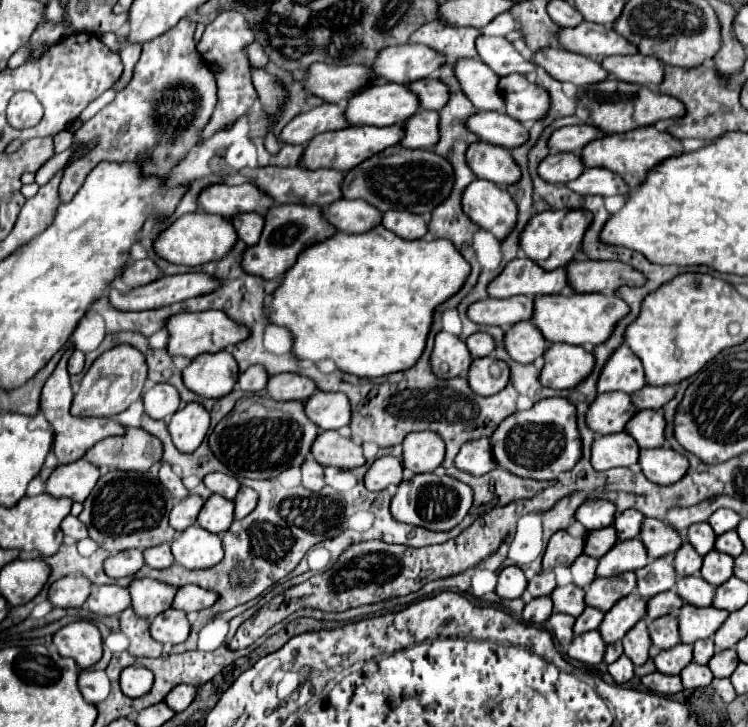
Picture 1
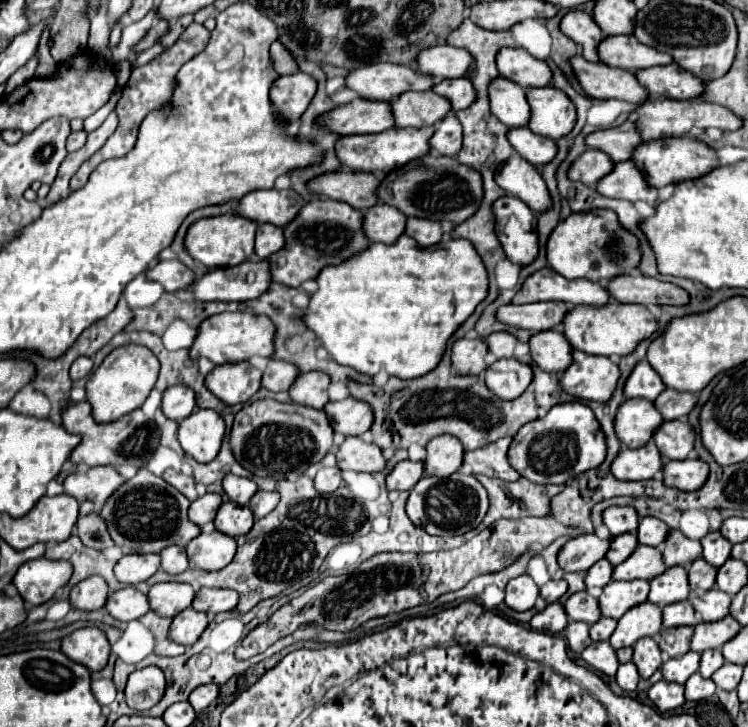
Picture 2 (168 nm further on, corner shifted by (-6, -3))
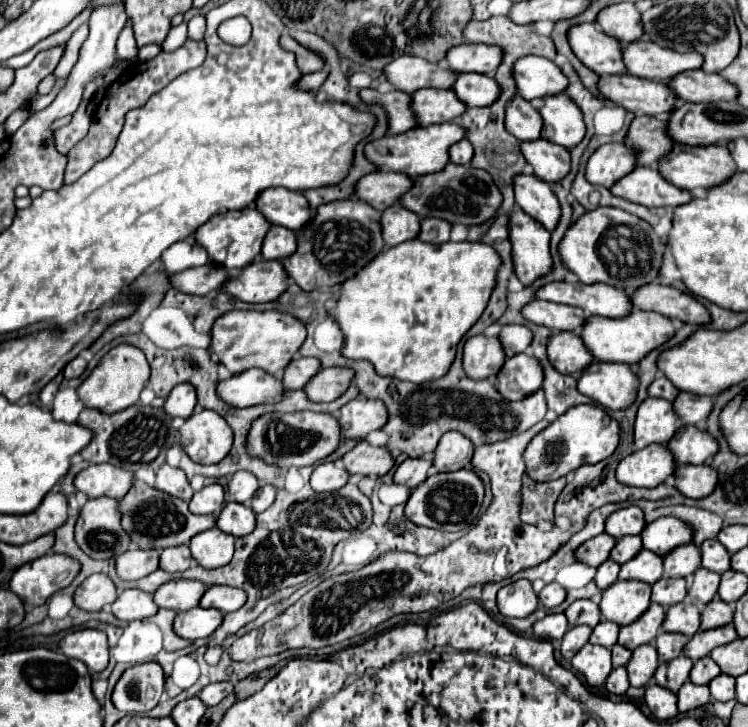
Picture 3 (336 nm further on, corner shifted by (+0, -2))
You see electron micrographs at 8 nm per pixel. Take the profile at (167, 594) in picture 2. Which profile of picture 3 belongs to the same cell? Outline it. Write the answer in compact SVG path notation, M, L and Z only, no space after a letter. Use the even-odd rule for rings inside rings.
M172 580L156 590L154 600L160 608L170 608L176 612L184 612L196 608L200 596L206 592L208 586L200 580Z

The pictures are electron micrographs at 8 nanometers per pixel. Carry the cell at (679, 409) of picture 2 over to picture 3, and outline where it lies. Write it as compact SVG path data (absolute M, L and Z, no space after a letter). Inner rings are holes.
M680 392L680 396L672 404L674 404L680 420L684 420L684 426L696 426L698 422L704 422L710 416L712 406L714 406L714 398L696 396L690 392Z

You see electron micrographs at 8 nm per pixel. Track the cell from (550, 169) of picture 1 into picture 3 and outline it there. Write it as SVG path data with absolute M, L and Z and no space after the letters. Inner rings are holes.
M604 144L588 160L586 176L588 182L604 188L612 188L620 178L630 174L638 164L638 150L624 144Z

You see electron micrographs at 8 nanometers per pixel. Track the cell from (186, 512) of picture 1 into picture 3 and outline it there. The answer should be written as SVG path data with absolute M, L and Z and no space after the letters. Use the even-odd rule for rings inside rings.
M220 484L204 486L190 500L190 512L194 514L216 514L224 504L224 488Z

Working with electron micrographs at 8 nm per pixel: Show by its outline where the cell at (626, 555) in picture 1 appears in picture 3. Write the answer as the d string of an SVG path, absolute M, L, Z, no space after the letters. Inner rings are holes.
M640 550L632 560L624 562L620 568L620 580L640 580L646 584L654 584L662 578L662 558L654 552Z

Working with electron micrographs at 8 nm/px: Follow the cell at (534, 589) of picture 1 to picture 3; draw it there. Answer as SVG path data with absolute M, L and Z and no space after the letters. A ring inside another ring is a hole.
M546 584L542 590L540 590L540 594L538 594L538 598L540 598L540 604L542 606L546 606L546 608L556 608L556 606L560 606L562 602L564 602L564 598L566 598L566 590L560 586L560 584Z

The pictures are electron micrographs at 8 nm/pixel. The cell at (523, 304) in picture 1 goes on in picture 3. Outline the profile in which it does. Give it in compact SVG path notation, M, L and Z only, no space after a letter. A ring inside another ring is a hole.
M534 300L524 306L522 310L524 318L528 318L534 324L542 324L550 328L552 332L564 332L564 330L578 330L586 322L586 312L574 306L564 306L556 302L544 302Z

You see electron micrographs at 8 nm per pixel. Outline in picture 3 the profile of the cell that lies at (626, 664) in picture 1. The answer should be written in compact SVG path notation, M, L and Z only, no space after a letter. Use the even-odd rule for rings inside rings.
M614 668L614 672L606 680L606 690L612 694L626 694L628 690L628 672L626 668Z

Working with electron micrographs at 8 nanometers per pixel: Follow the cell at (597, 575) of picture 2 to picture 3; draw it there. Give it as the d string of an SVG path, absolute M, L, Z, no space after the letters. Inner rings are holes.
M606 560L604 564L598 566L598 572L596 572L596 586L600 590L608 588L610 584L614 584L618 580L618 572L620 572L620 564L614 562L614 560Z

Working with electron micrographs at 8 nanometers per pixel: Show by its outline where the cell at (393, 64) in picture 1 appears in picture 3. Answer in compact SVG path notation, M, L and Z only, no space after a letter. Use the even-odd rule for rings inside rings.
M460 44L448 50L446 62L448 66L458 72L478 72L490 74L494 72L504 58L504 50L490 44Z

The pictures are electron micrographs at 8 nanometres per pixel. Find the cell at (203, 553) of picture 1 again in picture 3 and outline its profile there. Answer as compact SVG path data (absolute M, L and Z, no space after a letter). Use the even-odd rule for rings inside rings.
M210 528L196 534L190 542L192 558L204 568L220 568L232 560L234 536L224 534L220 528Z

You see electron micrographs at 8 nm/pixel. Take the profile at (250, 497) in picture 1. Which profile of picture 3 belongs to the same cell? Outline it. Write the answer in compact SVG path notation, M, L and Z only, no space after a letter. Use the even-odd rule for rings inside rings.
M266 484L266 486L260 488L260 492L256 492L256 496L252 498L250 506L252 506L252 510L254 510L256 514L260 514L260 512L264 512L268 506L272 506L274 498L276 498L276 488L270 486L270 484Z

